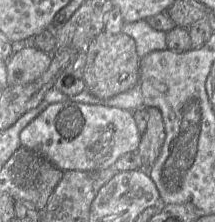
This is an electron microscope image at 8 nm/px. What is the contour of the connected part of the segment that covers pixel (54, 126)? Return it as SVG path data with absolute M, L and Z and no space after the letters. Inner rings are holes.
M71 101L49 105L21 131L20 143L39 152L63 171L103 170L121 156L136 152L140 132L131 111Z

